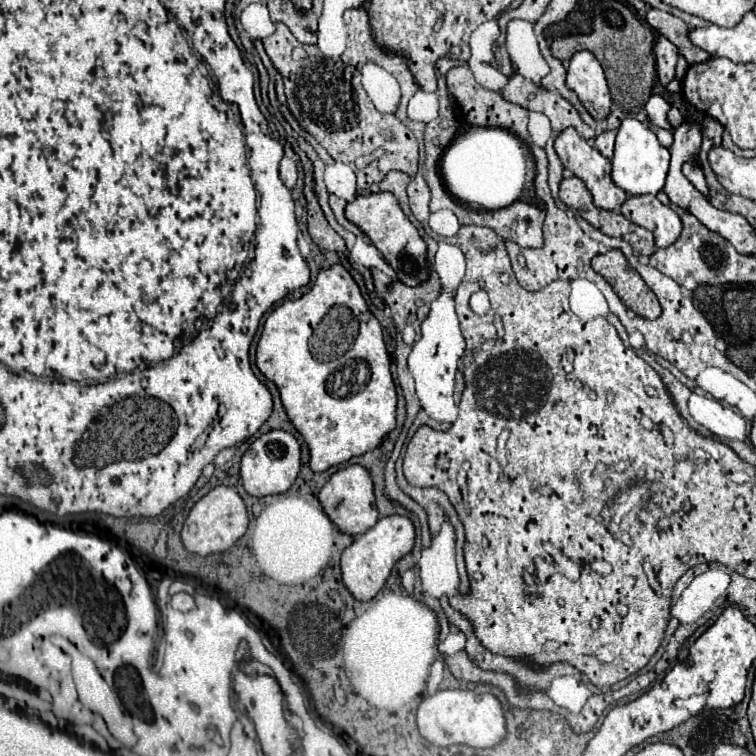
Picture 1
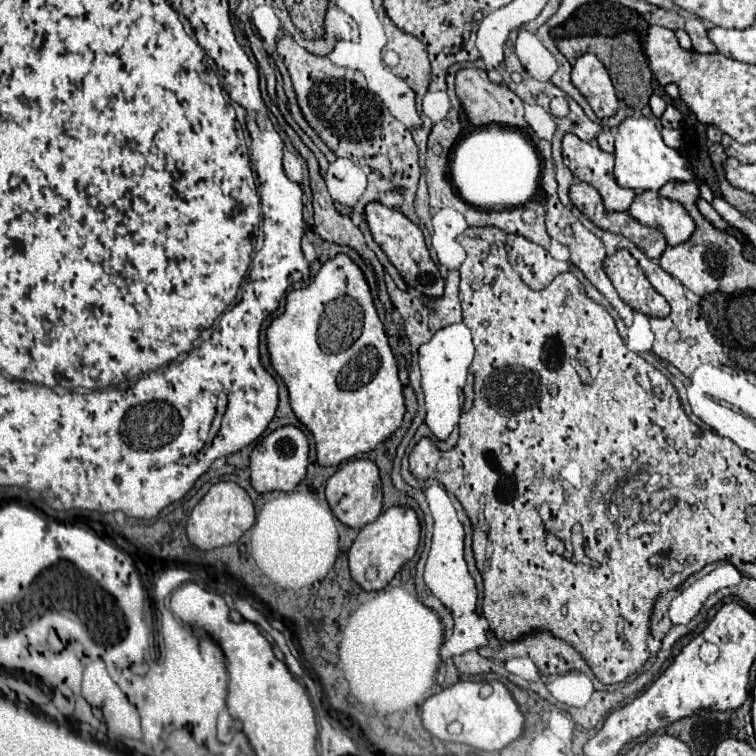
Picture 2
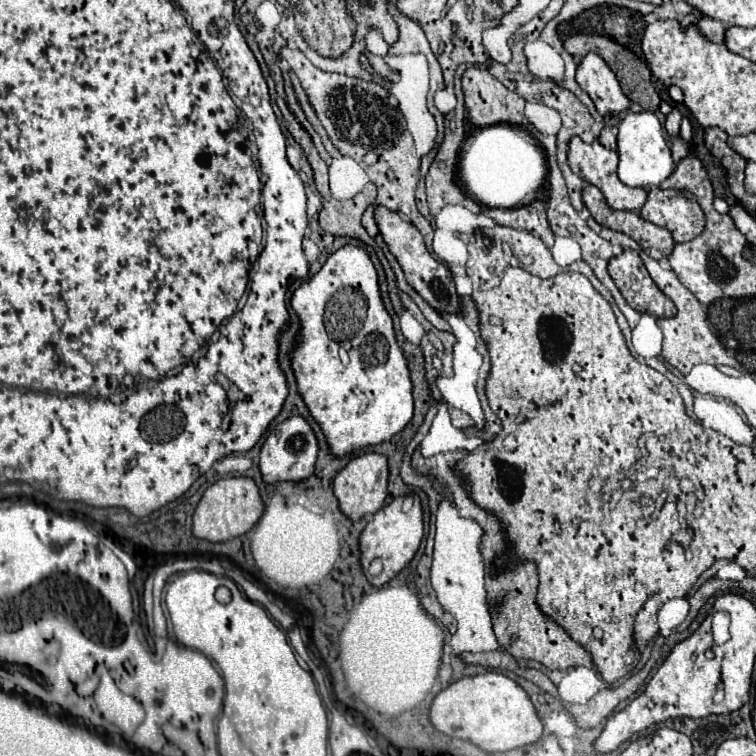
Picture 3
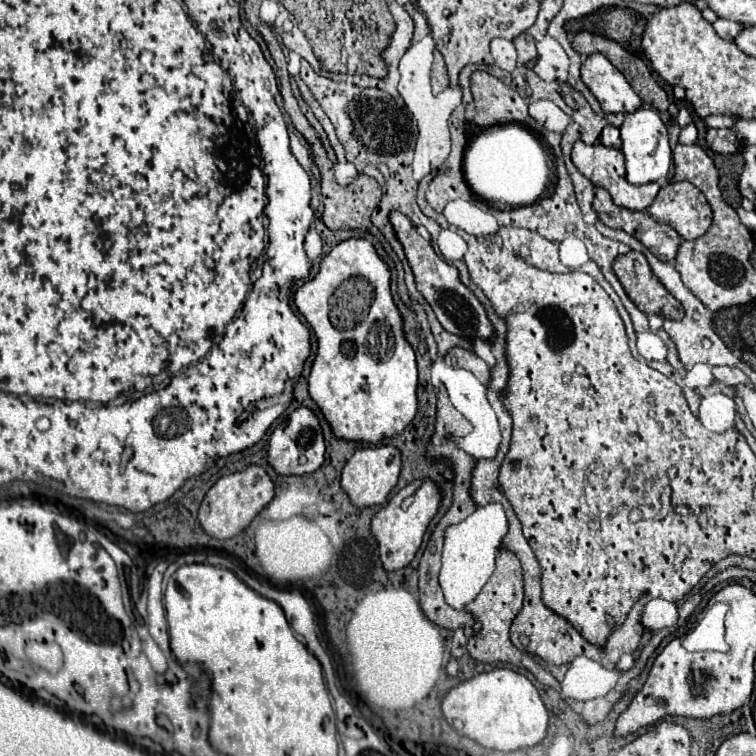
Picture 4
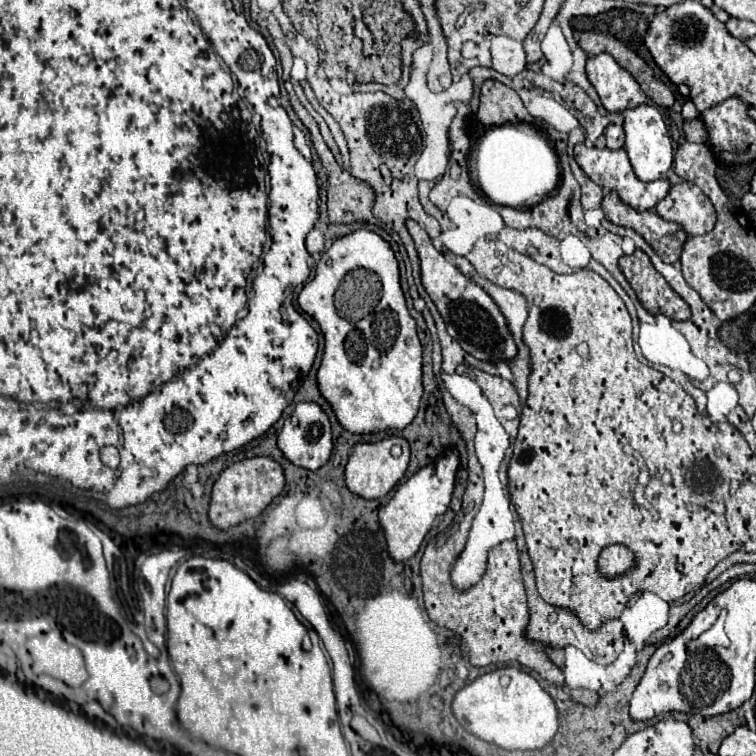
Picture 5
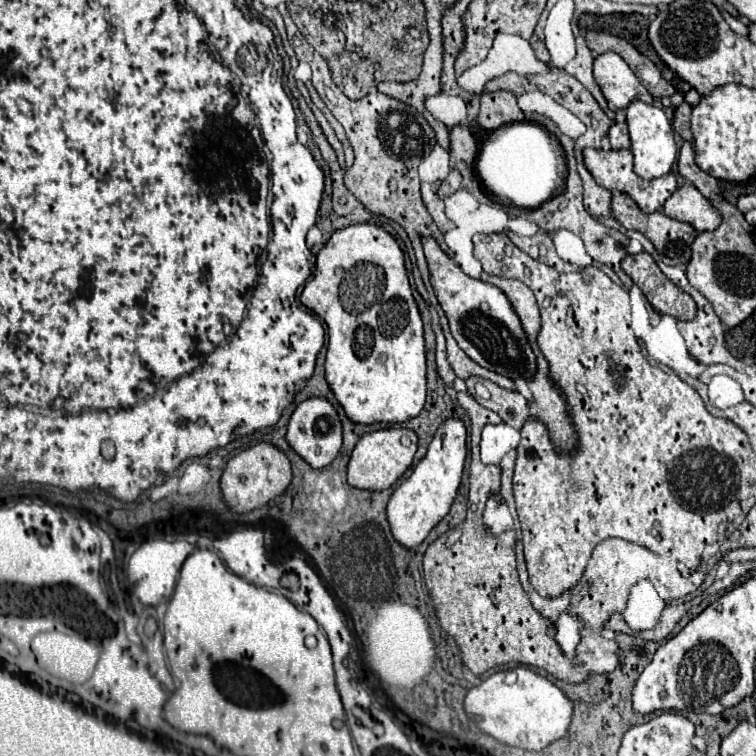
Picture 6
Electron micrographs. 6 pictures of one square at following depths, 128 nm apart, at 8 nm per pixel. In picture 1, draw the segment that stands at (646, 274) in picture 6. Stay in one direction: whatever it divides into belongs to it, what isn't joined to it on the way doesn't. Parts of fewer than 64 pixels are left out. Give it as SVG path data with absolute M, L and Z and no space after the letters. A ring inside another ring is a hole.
M610 250L592 258L592 268L602 274L626 308L634 310L638 316L654 320L660 316L662 308L656 294L644 284L642 276L628 264L620 250Z

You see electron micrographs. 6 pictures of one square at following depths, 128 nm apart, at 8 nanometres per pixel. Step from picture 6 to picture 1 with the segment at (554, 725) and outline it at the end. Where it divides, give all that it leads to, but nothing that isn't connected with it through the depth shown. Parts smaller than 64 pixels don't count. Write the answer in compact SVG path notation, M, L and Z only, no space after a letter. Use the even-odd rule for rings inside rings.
M438 690L426 696L416 714L420 734L436 746L466 744L472 748L494 748L508 734L504 708L494 694L478 694L474 690Z

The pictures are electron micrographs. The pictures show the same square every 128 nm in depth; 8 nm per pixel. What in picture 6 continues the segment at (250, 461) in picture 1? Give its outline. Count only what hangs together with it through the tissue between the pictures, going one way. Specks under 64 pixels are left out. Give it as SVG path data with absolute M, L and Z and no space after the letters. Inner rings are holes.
M308 398L300 402L290 416L286 440L294 448L294 452L300 454L312 468L328 466L342 448L342 424L338 412L326 398Z

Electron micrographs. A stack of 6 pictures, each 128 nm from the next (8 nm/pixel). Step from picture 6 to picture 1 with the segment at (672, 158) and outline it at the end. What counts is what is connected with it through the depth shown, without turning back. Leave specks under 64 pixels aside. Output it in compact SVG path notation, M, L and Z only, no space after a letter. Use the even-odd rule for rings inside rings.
M624 118L616 134L616 150L612 158L612 180L630 196L656 194L664 188L664 180L670 166L670 152L664 148L656 134L634 118Z

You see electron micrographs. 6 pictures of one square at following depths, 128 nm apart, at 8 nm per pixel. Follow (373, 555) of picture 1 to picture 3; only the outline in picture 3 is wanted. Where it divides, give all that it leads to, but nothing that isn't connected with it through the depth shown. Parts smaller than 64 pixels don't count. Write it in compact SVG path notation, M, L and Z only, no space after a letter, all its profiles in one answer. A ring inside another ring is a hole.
M402 496L394 498L388 506L384 506L382 510L378 510L366 524L366 528L360 534L360 552L362 552L362 566L368 572L370 562L374 558L380 558L384 564L384 570L378 576L370 576L368 580L374 586L382 586L386 584L390 578L394 578L418 552L422 536L424 536L424 522L422 522L422 502L418 496L414 496L414 506L408 512L400 510L402 506Z

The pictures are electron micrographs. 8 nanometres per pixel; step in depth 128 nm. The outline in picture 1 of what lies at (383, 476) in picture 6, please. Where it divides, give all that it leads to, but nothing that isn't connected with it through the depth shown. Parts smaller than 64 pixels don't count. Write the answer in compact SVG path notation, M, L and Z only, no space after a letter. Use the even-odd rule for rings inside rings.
M350 464L340 470L336 470L330 480L324 484L324 488L318 494L320 504L324 512L328 512L330 520L338 526L340 532L344 534L364 534L368 528L372 528L378 520L378 510L376 510L376 498L374 498L374 482L370 472L360 466L360 464Z

